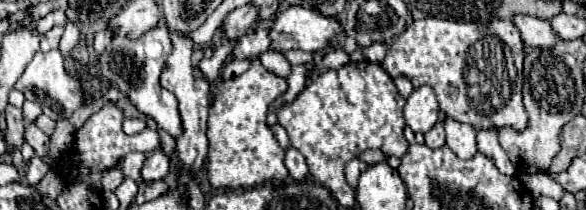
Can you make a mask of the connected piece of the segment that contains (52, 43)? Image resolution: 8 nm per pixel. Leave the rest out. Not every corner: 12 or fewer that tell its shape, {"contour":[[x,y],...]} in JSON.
{"contour":[[61,26],[51,28],[41,38],[41,52],[55,50],[63,34]]}

